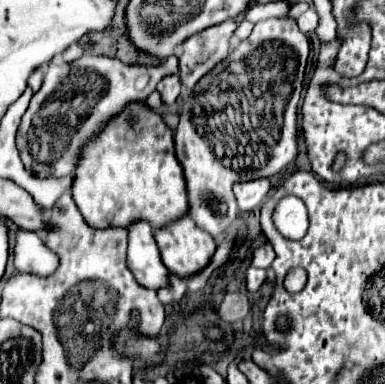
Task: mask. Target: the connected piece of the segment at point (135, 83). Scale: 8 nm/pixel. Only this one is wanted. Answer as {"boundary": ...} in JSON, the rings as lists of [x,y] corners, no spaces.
{"boundary":[[[85,55],[73,63],[51,63],[47,67],[41,91],[35,93],[31,97],[29,109],[25,111],[19,131],[17,135],[29,135],[33,141],[37,143],[29,143],[29,153],[31,153],[31,165],[29,171],[37,173],[37,177],[67,177],[73,173],[75,161],[79,157],[81,145],[85,141],[89,141],[93,135],[97,135],[103,125],[117,115],[127,103],[133,101],[145,101],[147,95],[155,89],[155,85],[161,81],[161,77],[171,75],[171,73],[179,73],[179,65],[177,65],[177,57],[167,57],[163,63],[159,65],[125,65],[113,57],[105,57],[105,55]]]}

